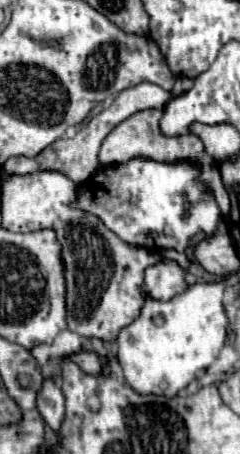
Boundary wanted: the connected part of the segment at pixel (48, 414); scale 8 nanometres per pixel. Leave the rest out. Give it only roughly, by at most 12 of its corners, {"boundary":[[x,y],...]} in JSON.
{"boundary":[[51,378],[37,392],[37,410],[53,430],[65,414],[65,398]]}

